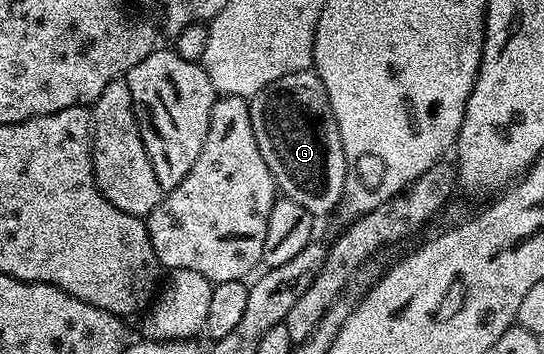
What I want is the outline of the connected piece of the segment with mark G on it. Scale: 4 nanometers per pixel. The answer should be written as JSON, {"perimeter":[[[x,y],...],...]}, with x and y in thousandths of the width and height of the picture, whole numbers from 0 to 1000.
{"perimeter":[[[572,195],[540,203],[533,215],[518,215],[511,226],[498,232],[489,249],[476,254],[476,260],[460,280],[456,314],[460,316],[460,350],[467,362],[467,395],[474,395],[474,429],[482,429],[482,452],[489,452],[489,475],[496,475],[513,545],[524,559],[537,559],[548,576],[555,576],[555,588],[563,588],[575,610],[603,605],[608,593],[612,602],[612,596],[623,585],[625,562],[632,554],[636,441],[629,429],[629,384],[621,373],[621,350],[614,339],[614,316],[607,305],[607,282],[599,271],[599,249],[592,237],[592,226]]]}

